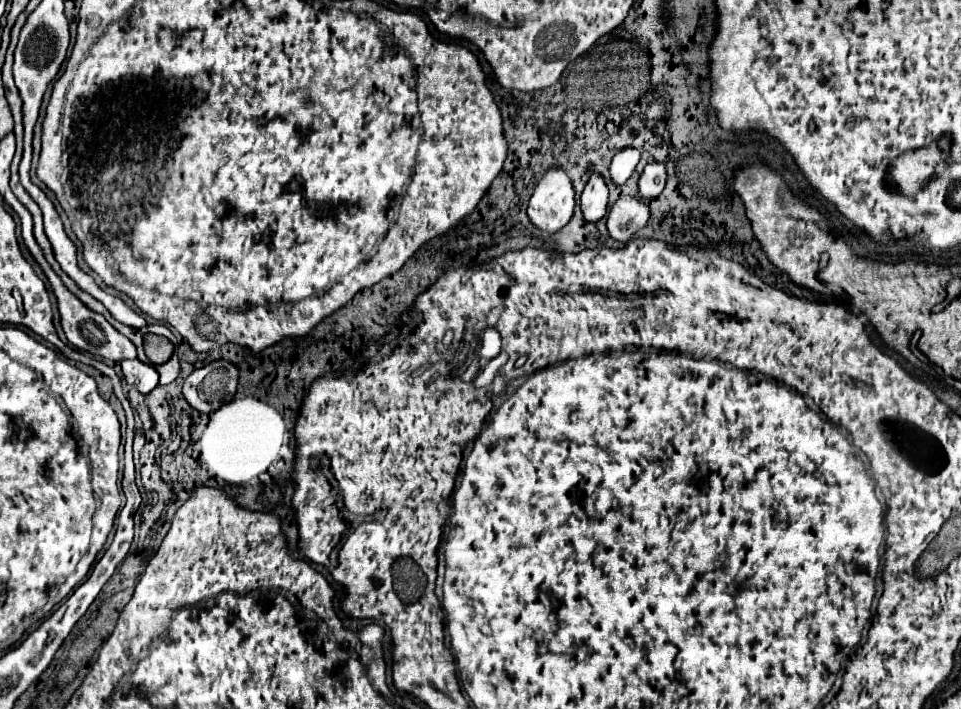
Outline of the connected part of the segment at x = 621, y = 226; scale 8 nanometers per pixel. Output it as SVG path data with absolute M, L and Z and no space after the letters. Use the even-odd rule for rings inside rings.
M622 195L608 213L610 237L618 243L628 243L634 233L646 227L650 209L644 201Z

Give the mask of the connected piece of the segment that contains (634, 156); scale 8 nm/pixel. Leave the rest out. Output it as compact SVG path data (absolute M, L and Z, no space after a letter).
M624 149L614 155L610 163L610 177L614 185L624 185L640 161L638 149Z

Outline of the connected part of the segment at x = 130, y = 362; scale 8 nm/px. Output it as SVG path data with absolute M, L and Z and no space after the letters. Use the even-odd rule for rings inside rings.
M126 359L120 363L124 379L130 387L136 387L140 393L150 393L158 385L158 371L154 365L146 365L138 359Z

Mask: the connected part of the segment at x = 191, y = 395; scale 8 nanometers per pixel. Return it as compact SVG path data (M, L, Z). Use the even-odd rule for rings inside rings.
M214 361L214 363L208 363L200 369L194 369L186 381L184 381L184 387L182 387L182 393L184 393L184 399L200 413L212 413L216 411L220 405L224 403L230 403L234 393L236 393L236 385L238 385L238 379L240 379L240 369L234 365L234 363L228 363L228 361Z

